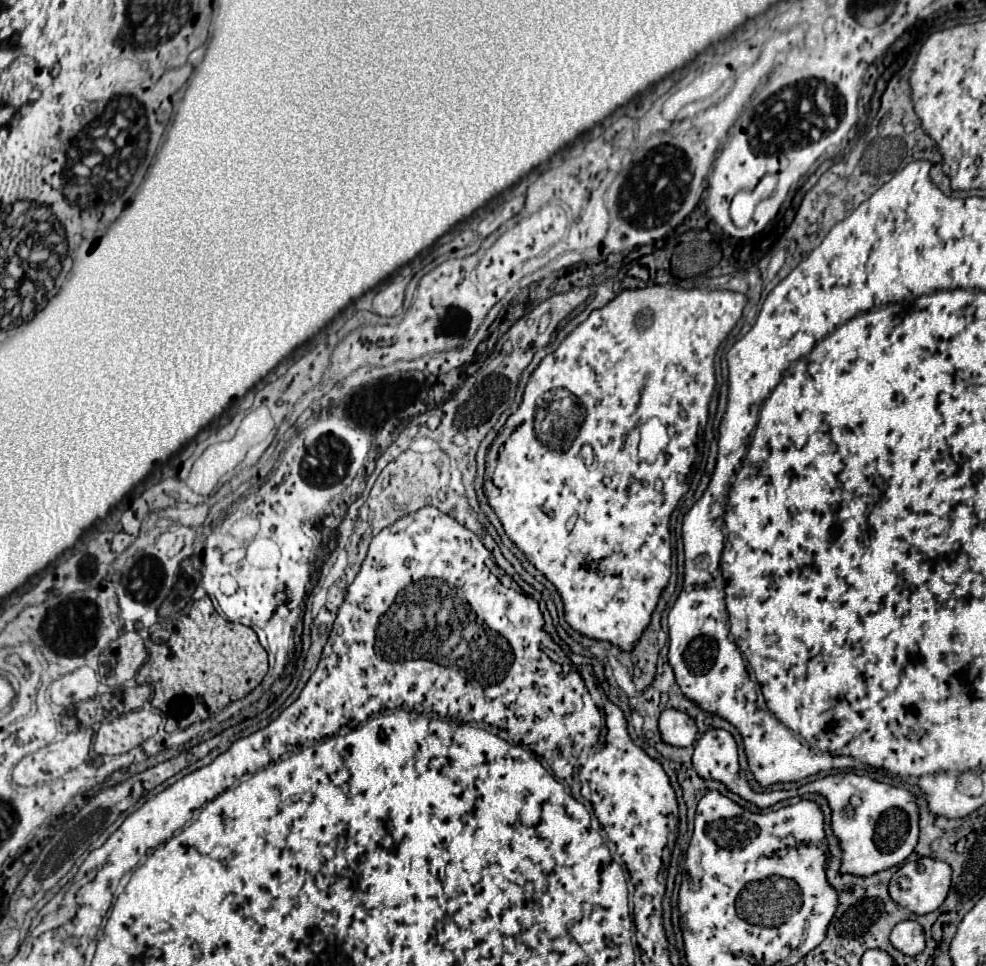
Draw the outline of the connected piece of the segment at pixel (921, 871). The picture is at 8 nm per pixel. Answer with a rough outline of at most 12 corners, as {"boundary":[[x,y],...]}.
{"boundary":[[936,858],[904,864],[890,896],[914,914],[942,906],[952,868]]}

